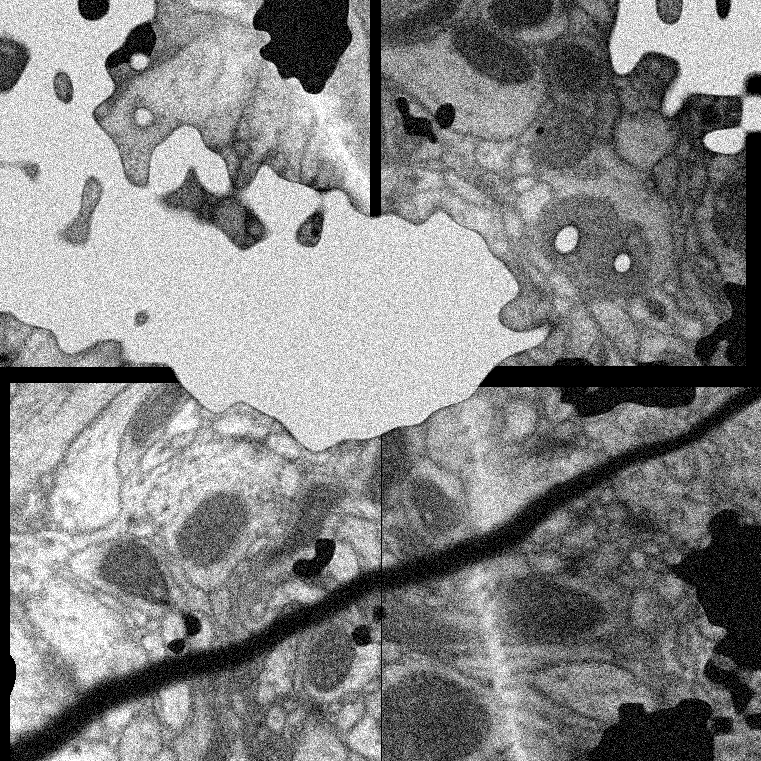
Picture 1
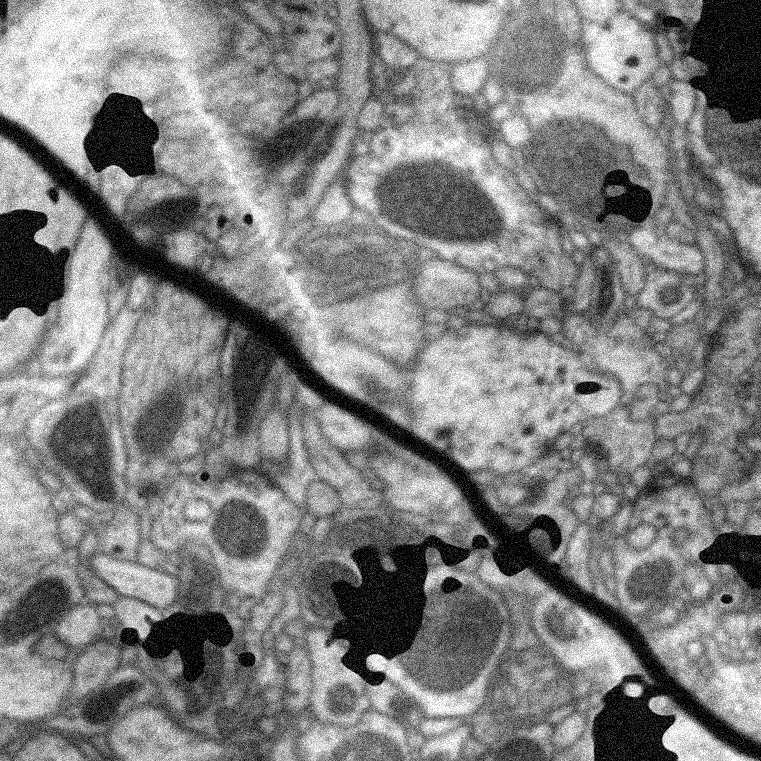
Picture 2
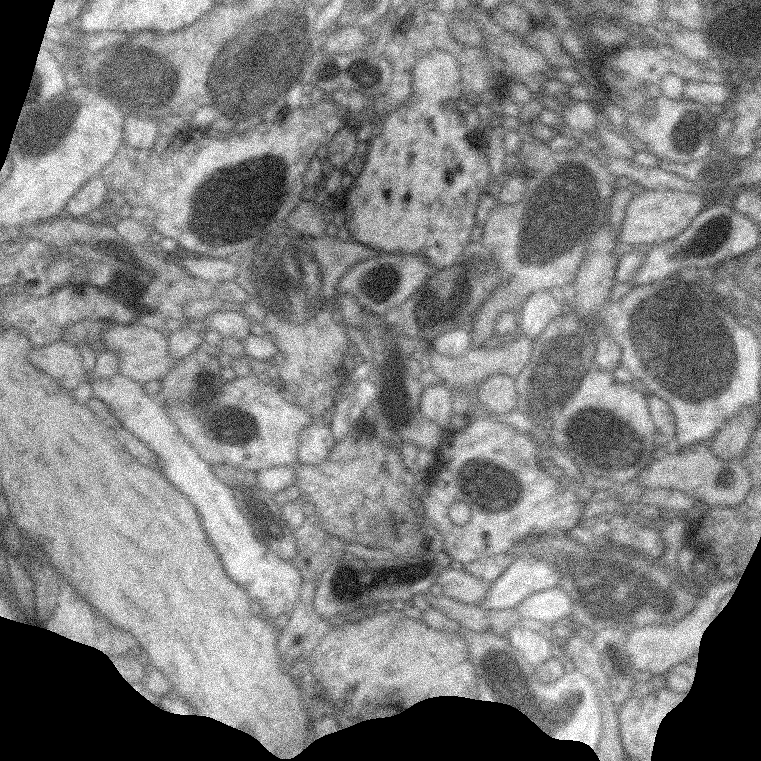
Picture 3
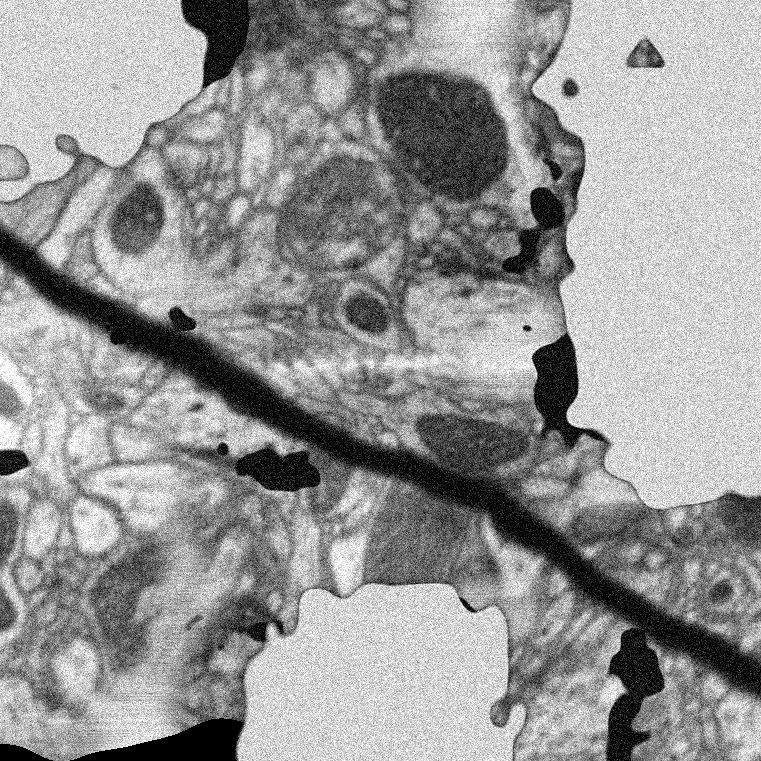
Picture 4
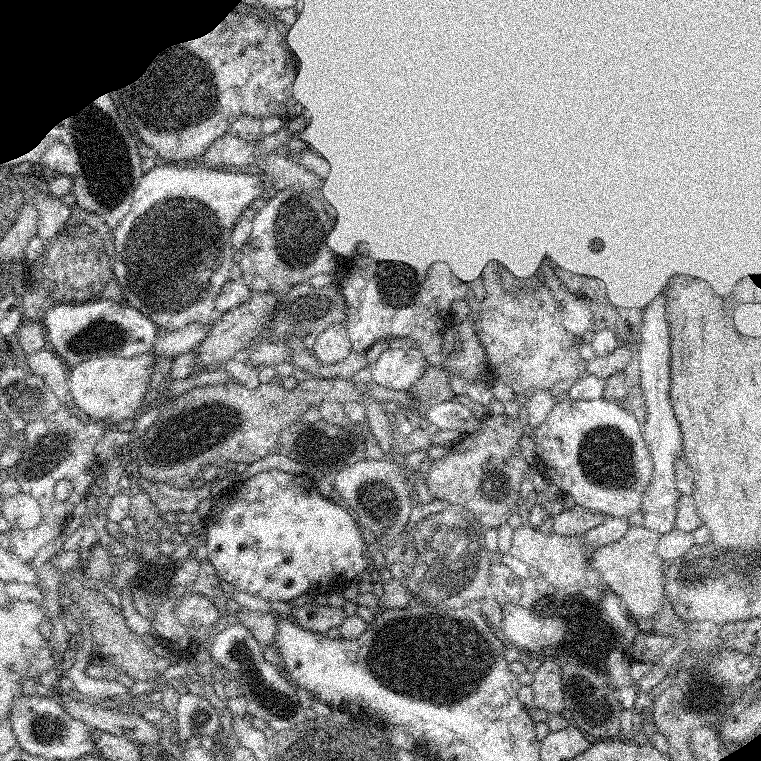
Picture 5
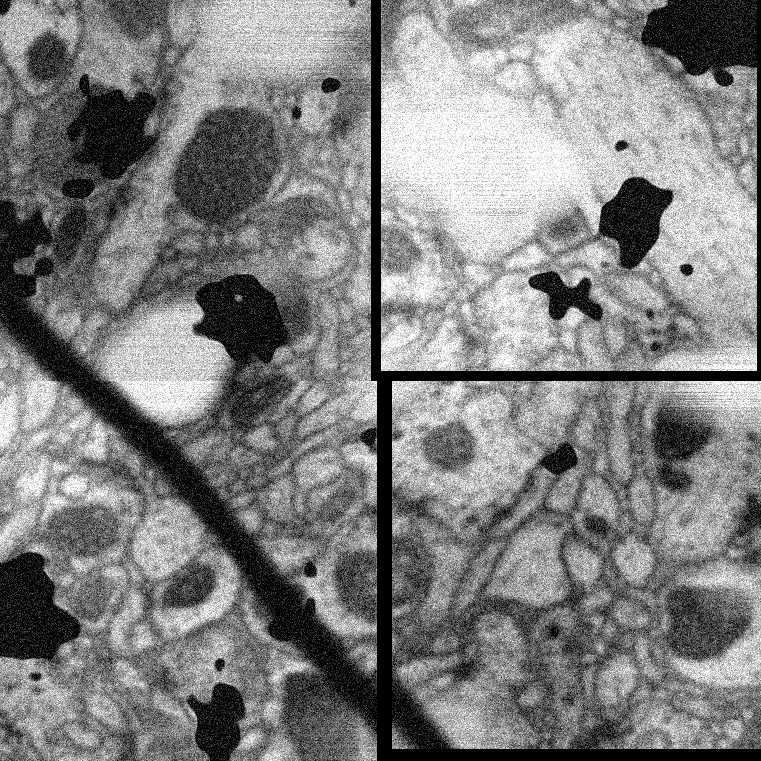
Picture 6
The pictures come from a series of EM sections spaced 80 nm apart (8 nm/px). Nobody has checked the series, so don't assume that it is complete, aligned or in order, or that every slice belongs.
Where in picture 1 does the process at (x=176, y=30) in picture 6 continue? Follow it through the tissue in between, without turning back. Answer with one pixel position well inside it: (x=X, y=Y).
(x=493, y=156)

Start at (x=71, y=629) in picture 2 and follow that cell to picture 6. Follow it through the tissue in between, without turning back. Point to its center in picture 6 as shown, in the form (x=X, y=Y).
(x=632, y=555)

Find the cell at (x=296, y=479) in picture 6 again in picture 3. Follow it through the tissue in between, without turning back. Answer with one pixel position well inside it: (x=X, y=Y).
(x=497, y=393)

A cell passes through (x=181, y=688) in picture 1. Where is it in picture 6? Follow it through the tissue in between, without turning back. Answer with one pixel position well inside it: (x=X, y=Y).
(x=585, y=566)

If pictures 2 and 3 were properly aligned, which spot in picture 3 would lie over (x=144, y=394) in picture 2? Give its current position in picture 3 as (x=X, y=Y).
(x=360, y=522)

